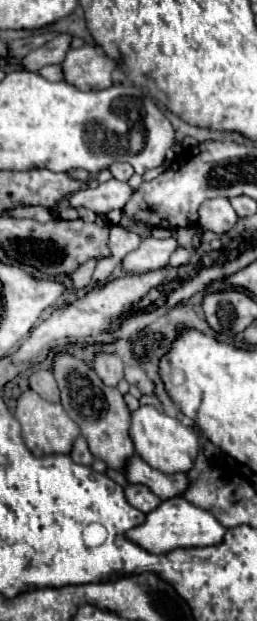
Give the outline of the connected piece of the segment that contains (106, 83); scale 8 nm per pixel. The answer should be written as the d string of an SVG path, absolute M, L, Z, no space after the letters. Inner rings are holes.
M99 46L69 50L61 62L63 80L81 90L103 90L113 84L111 72L117 64Z

